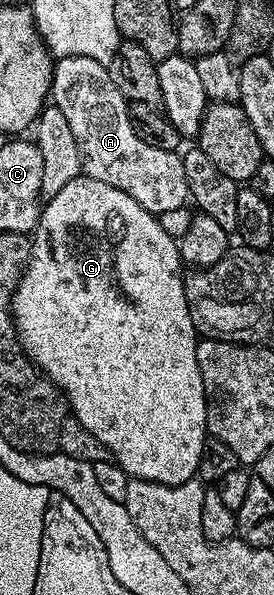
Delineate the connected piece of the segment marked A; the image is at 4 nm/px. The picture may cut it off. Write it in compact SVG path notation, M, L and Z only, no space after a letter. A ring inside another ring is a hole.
M90 56L55 59L50 102L66 116L70 132L78 140L80 164L87 177L134 196L142 208L157 216L189 201L183 157L175 150L154 148L154 144L146 144L138 136L128 115L130 103L110 80L105 63L90 60Z

